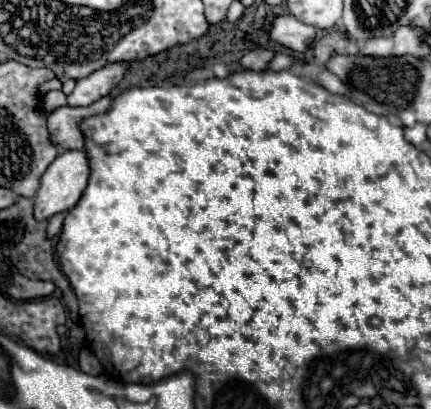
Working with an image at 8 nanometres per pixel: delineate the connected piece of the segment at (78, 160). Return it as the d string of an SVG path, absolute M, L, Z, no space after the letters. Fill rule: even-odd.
M84 151L60 153L42 175L34 199L34 219L46 221L56 213L70 211L88 183L88 159Z

